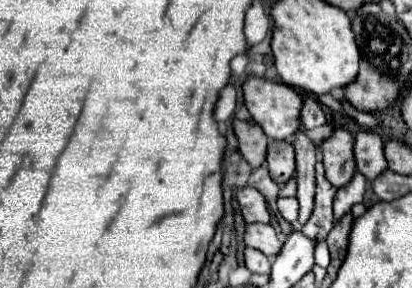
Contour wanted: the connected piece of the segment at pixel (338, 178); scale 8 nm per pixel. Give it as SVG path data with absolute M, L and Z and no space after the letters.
M335 128L333 134L321 142L319 148L323 150L325 178L337 188L345 186L355 172L353 136L345 128Z

